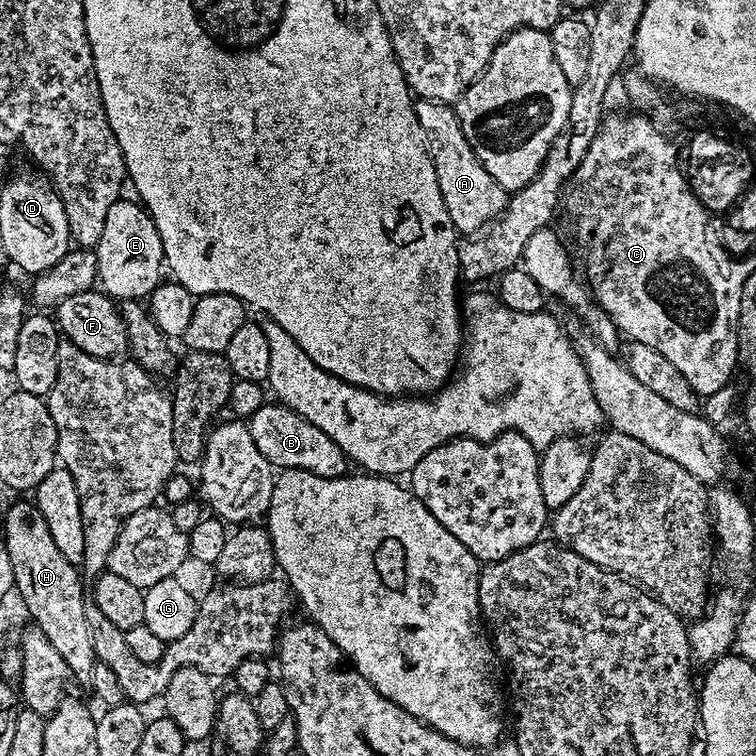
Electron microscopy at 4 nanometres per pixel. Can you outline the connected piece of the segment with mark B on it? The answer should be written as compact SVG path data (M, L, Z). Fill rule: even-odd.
M265 402L254 414L247 417L250 438L254 438L254 446L272 464L273 469L301 468L310 474L318 474L322 478L334 478L345 475L349 471L350 461L344 451L334 442L334 438L322 434L318 426L306 422L302 414L294 414L286 405L279 402Z

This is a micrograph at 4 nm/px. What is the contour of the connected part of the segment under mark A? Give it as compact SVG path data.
M417 99L415 105L418 122L428 143L428 153L434 162L434 174L438 174L438 190L442 190L442 202L446 202L446 210L450 213L450 222L454 222L457 233L479 233L504 213L510 194L490 178L490 170L482 166L478 154L474 154L470 142L466 142L462 122L458 122L453 105L422 99Z

